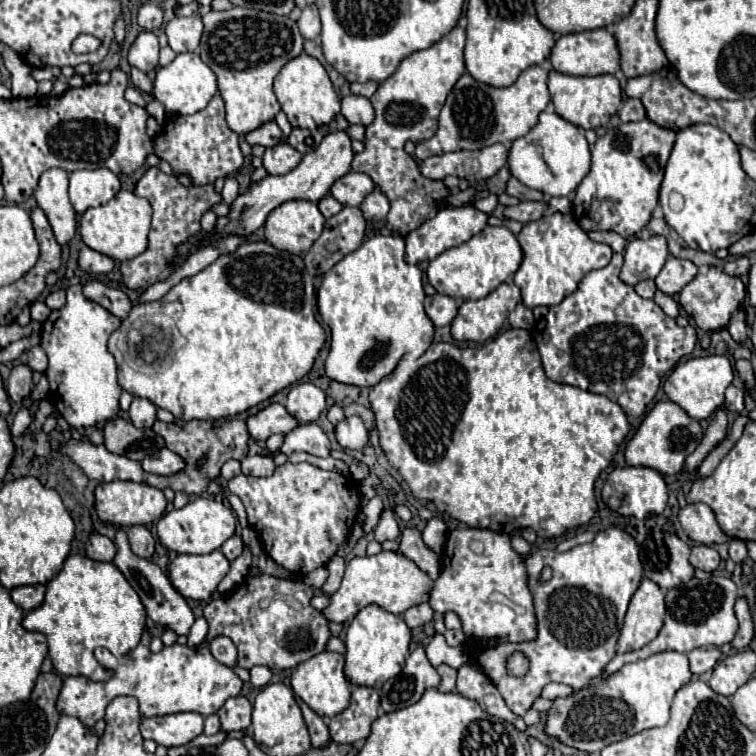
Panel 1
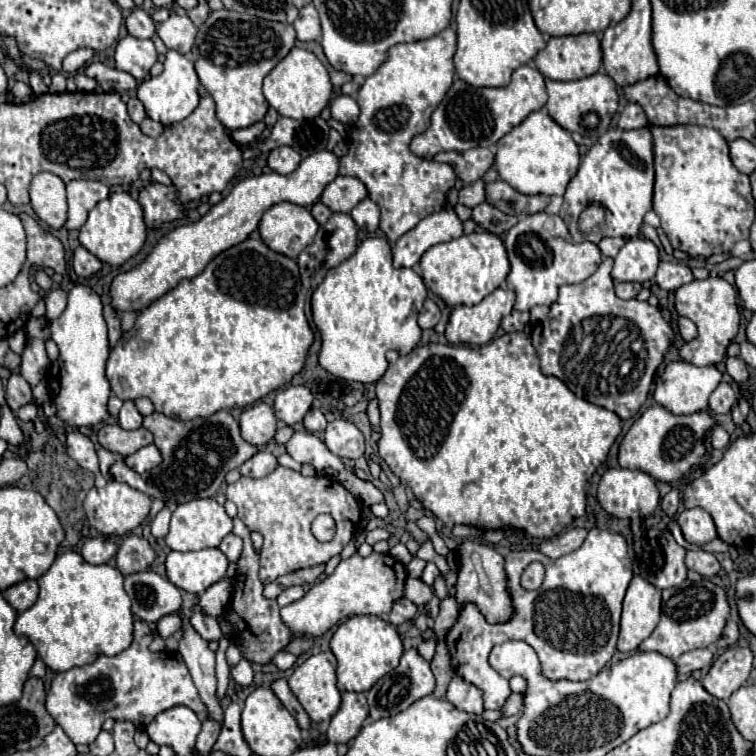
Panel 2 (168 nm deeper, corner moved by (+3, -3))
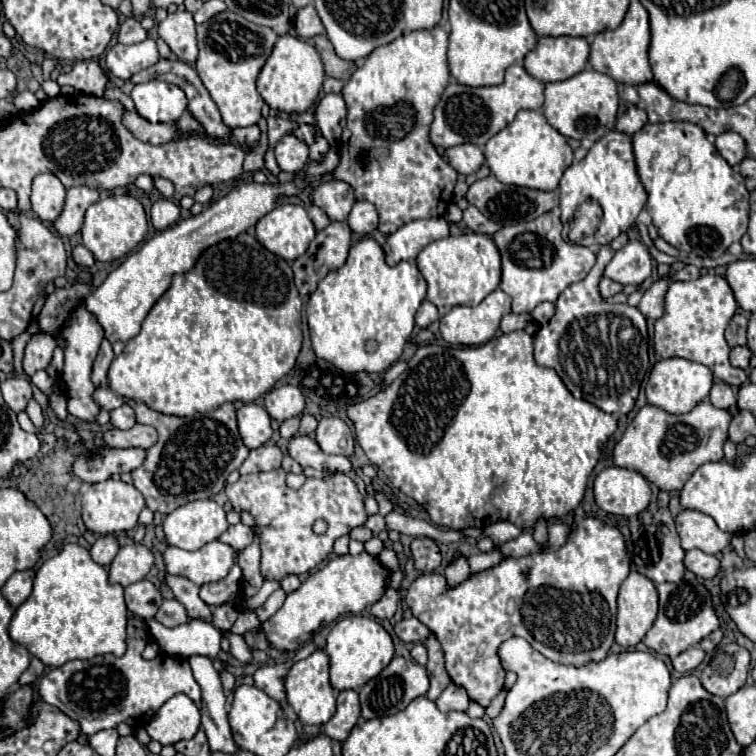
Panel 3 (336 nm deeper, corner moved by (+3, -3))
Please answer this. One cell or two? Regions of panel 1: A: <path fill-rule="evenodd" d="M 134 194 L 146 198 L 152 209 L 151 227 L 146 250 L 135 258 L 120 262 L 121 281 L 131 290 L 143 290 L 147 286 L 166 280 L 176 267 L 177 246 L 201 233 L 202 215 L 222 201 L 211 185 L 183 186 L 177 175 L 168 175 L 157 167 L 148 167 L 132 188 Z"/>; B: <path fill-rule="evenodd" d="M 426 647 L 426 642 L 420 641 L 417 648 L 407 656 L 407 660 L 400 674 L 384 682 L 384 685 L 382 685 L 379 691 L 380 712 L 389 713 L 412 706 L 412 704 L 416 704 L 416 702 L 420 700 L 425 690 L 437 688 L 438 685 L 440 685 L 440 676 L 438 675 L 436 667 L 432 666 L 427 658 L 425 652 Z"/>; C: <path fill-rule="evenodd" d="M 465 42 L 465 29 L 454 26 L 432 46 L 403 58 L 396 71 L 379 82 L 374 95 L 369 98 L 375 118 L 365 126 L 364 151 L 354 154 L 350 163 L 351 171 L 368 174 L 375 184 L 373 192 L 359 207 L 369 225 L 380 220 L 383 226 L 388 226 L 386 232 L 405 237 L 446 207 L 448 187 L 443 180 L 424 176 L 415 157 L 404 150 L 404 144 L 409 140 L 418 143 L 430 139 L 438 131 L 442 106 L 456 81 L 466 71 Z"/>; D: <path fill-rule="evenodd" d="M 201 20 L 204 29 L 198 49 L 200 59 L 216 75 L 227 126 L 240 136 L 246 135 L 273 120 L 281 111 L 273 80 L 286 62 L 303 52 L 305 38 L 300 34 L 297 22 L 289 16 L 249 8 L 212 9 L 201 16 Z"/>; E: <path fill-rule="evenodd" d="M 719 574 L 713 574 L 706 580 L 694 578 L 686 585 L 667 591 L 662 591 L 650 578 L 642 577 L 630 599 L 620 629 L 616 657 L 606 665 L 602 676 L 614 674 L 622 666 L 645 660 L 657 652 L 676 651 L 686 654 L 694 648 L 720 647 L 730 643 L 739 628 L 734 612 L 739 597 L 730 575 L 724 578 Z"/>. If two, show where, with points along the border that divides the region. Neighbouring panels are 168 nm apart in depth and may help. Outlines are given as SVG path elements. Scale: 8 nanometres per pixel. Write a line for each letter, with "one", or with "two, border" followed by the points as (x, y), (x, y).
A: one
B: one
C: two, border (375, 187), (389, 203), (383, 223)
D: one
E: two, border (665, 591), (663, 622), (657, 634), (638, 649), (617, 653)

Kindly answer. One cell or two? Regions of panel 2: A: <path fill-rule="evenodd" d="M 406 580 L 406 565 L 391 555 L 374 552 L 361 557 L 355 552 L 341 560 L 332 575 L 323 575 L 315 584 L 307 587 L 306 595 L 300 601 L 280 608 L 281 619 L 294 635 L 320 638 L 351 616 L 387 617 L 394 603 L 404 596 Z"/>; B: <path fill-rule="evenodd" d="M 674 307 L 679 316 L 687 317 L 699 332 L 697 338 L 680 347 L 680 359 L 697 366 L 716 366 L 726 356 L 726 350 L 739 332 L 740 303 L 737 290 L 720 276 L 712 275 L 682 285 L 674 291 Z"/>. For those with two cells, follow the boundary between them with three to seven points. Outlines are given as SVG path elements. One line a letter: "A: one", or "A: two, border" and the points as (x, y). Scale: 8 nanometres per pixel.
A: one
B: one

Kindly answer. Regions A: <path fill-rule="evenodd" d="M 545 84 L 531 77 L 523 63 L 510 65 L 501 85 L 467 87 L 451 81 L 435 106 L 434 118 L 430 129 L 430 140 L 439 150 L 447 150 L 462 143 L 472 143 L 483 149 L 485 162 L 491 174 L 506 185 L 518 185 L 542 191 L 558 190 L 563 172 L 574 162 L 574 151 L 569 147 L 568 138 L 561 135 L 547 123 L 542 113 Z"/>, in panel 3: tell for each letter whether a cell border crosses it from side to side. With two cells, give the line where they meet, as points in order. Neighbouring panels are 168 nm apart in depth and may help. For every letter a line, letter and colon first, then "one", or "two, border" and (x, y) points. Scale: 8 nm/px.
A: two, border (541, 110), (519, 110), (513, 120), (501, 128), (483, 148)

